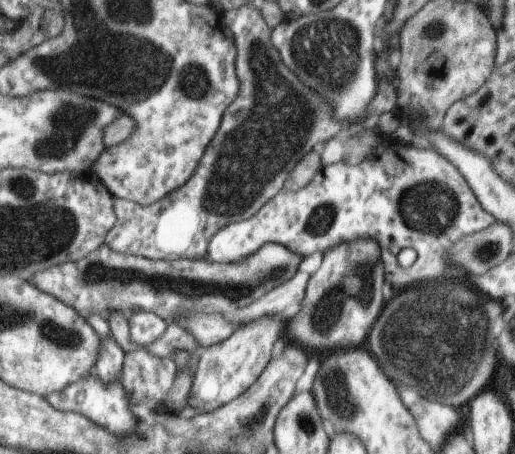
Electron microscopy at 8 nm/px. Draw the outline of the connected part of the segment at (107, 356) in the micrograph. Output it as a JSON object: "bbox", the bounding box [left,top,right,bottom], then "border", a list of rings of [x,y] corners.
{"bbox":[95,333,127,384],"border":[[[110,333],[110,336],[102,341],[100,360],[95,373],[101,376],[106,384],[118,382],[123,377],[127,356],[121,343]]]}

